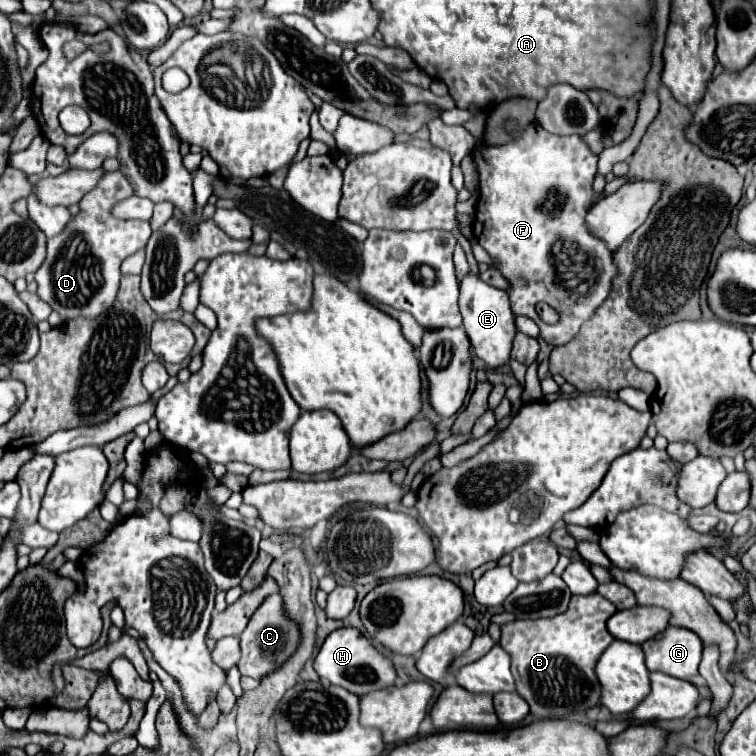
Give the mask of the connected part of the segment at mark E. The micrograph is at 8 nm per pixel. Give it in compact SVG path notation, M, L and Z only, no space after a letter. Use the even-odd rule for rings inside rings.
M471 271L461 279L459 289L461 289L459 307L461 307L461 315L463 315L463 327L465 327L465 333L471 341L473 351L491 369L505 365L509 361L511 341L517 331L515 329L515 315L509 307L509 295L497 287L491 287L489 283L485 283L479 275L475 275Z

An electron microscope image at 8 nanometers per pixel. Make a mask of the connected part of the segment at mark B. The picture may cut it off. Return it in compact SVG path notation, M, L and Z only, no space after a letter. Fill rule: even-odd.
M599 593L573 595L569 609L553 619L517 619L513 623L501 625L499 645L511 655L513 675L517 679L517 693L529 703L531 715L535 719L563 719L577 711L587 711L601 703L601 683L595 673L595 665L601 653L613 643L611 633L605 623L615 613L615 605L601 597Z

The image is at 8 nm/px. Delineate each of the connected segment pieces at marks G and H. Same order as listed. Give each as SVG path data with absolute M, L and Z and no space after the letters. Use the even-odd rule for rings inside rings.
M667 627L667 631L641 647L649 671L661 671L677 679L691 679L697 675L703 643L693 631Z
M343 627L343 629L335 629L333 633L327 635L325 643L321 645L313 667L317 671L317 675L321 679L327 679L333 685L339 685L359 697L379 691L379 689L387 689L395 683L395 669L393 663L383 657L357 629L353 627Z

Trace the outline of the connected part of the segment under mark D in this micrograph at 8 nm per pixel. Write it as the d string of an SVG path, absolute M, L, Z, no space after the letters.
M105 173L97 187L79 203L83 213L73 217L71 225L67 225L59 237L47 241L47 259L35 273L39 285L37 293L61 315L63 321L71 321L71 317L95 317L95 313L109 309L119 289L121 261L147 245L151 237L149 221L123 221L111 217L111 205L131 195L133 189L123 173Z

